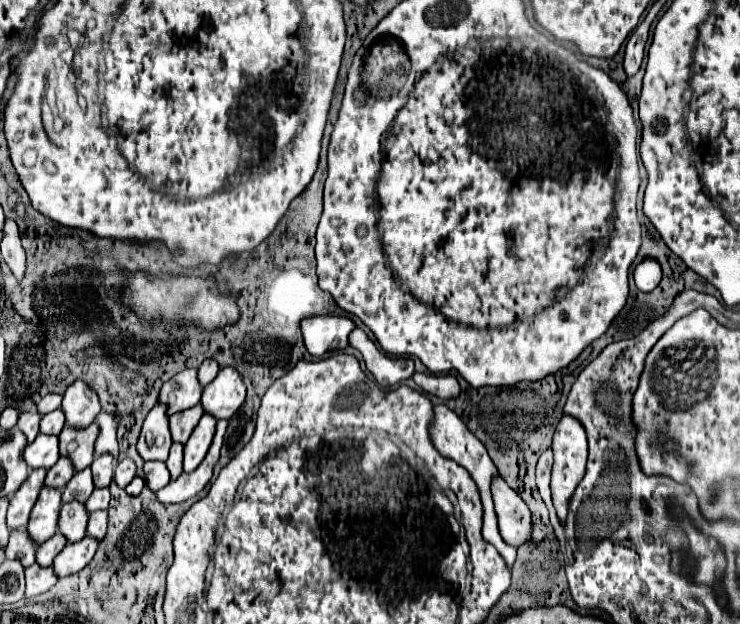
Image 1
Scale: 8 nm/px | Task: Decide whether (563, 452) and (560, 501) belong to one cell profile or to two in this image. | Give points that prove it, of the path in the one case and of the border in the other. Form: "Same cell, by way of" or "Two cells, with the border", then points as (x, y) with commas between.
Same cell, by way of (559, 490)

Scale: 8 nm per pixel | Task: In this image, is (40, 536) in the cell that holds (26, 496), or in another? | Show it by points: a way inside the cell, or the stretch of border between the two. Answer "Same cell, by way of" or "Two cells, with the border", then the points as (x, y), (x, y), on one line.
Two cells, with the border (27, 528), (32, 509), (34, 508), (34, 505), (36, 504), (38, 497), (40, 496), (40, 491), (42, 490), (42, 487), (45, 486)

